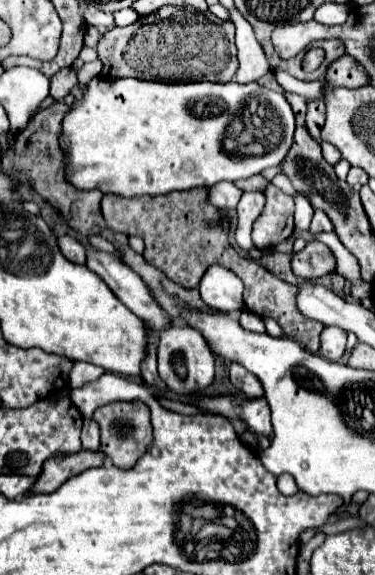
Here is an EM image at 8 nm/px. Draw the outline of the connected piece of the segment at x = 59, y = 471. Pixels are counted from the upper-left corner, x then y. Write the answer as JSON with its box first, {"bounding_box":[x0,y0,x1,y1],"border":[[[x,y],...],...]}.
{"bounding_box":[33,449,105,493],"border":[[[81,449],[73,455],[55,455],[45,461],[45,467],[33,485],[35,493],[53,493],[59,489],[69,477],[89,469],[89,467],[101,467],[105,461],[105,453],[101,451],[87,451]]]}

